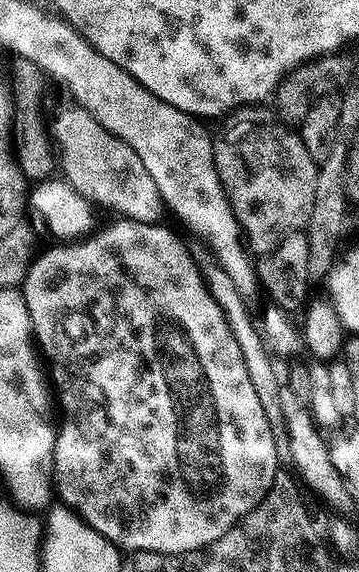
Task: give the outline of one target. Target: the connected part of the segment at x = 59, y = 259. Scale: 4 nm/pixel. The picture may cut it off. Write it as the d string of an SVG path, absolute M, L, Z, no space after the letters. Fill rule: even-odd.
M135 219L117 222L102 233L97 232L83 241L71 245L54 245L58 247L29 264L26 278L20 284L22 296L28 305L32 338L48 368L48 379L57 406L58 403L62 406L62 424L57 424L54 437L56 495L87 526L123 553L151 551L175 555L195 551L224 537L228 529L236 526L270 492L274 477L280 471L276 441L268 425L268 417L264 417L260 397L256 397L256 389L248 377L244 353L240 353L240 345L236 345L236 337L232 337L232 329L228 329L228 321L220 305L216 305L212 293L208 293L202 274L198 272L198 266L190 255L190 247L182 244L181 239L163 225L138 223Z

